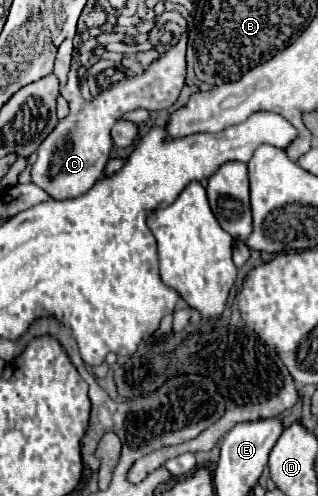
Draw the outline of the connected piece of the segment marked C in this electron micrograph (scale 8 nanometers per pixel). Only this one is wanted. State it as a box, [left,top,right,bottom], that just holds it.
[31,33,188,201]

